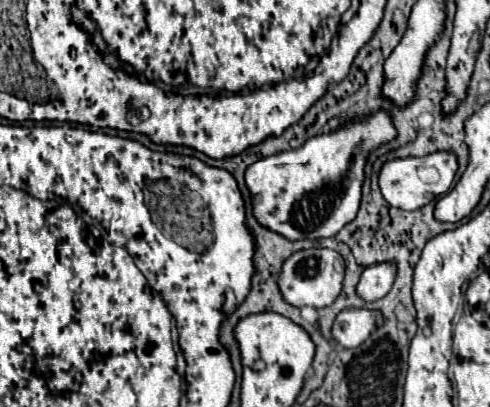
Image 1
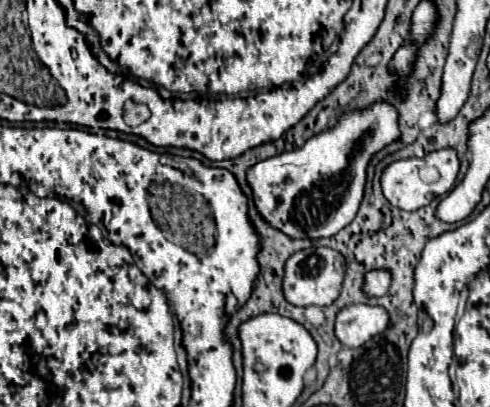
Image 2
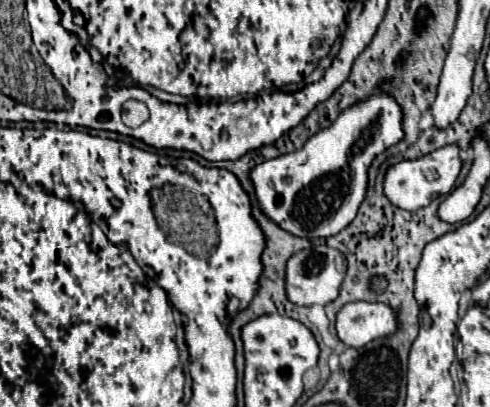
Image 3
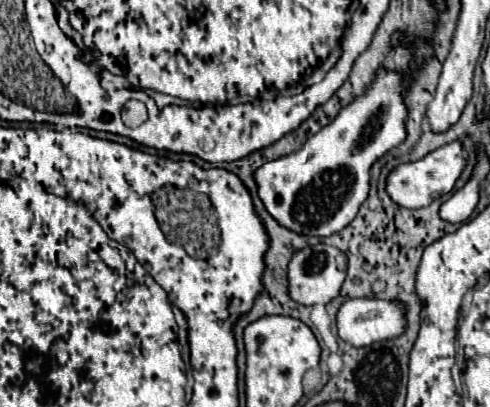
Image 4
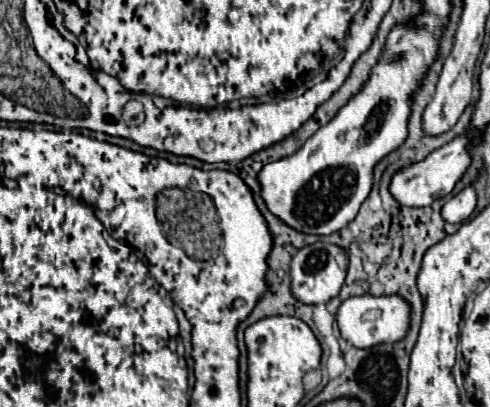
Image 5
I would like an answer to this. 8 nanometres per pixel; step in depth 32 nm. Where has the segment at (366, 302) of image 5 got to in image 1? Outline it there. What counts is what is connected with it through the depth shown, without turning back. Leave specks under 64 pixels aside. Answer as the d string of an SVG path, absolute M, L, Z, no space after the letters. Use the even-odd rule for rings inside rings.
M346 308L336 316L332 336L342 348L358 348L380 324L384 324L380 310Z

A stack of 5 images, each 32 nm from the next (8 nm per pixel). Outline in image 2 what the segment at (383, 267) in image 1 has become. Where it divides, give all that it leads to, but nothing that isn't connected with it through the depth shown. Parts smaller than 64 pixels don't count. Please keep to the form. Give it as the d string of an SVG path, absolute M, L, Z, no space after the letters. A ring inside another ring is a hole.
M386 270L368 272L364 278L364 292L370 296L384 296L390 288L390 274Z

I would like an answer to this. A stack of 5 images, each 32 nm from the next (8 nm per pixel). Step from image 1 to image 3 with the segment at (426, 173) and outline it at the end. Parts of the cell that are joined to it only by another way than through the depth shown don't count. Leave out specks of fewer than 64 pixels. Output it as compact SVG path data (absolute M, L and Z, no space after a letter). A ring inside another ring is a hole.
M448 144L418 160L406 160L406 162L398 162L396 166L392 166L384 178L384 194L398 208L418 210L418 208L428 206L432 202L432 198L450 194L460 170L462 170L460 148L458 148L458 144Z

